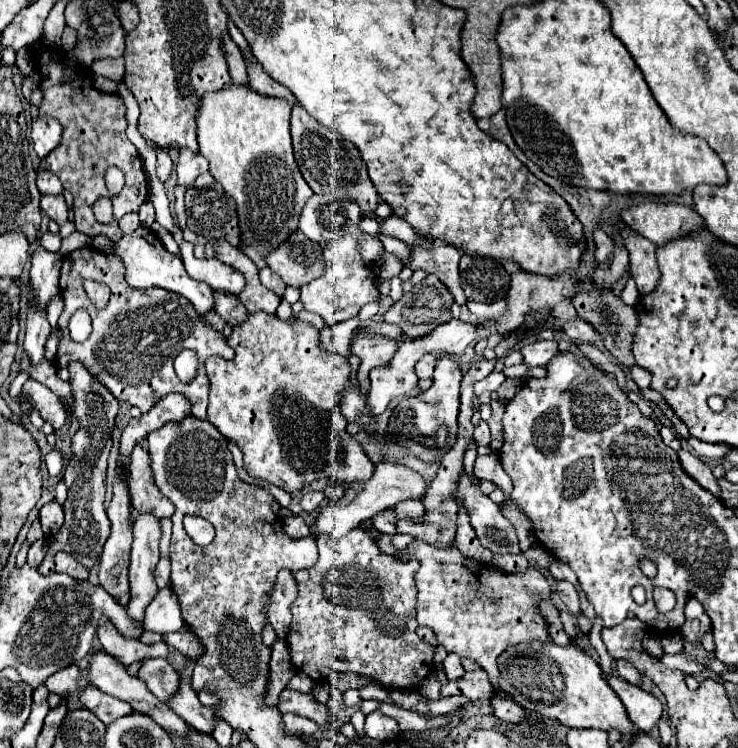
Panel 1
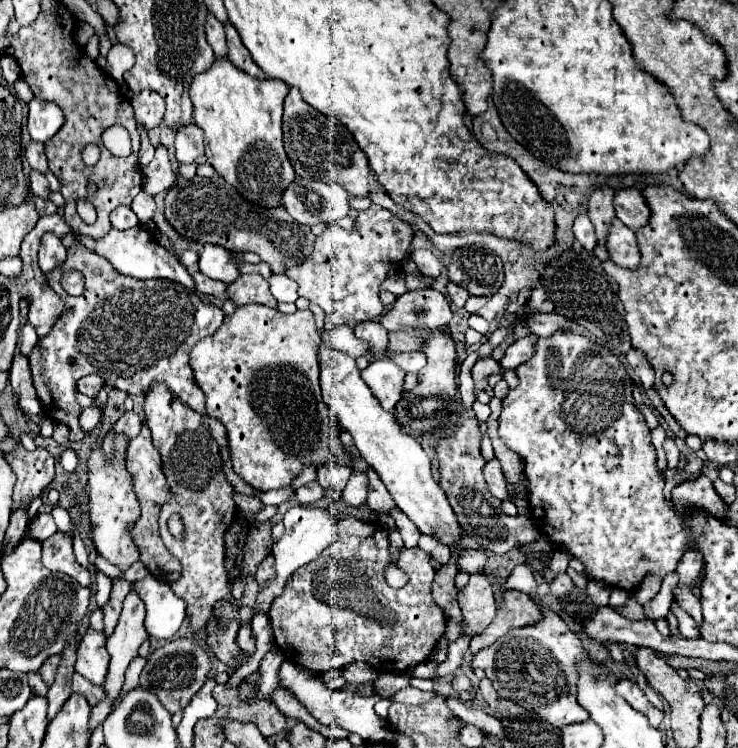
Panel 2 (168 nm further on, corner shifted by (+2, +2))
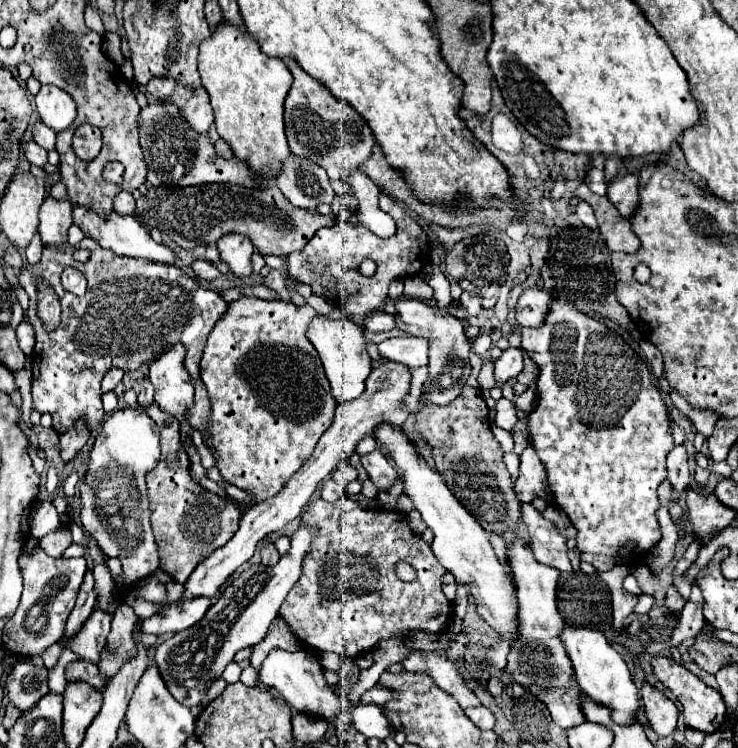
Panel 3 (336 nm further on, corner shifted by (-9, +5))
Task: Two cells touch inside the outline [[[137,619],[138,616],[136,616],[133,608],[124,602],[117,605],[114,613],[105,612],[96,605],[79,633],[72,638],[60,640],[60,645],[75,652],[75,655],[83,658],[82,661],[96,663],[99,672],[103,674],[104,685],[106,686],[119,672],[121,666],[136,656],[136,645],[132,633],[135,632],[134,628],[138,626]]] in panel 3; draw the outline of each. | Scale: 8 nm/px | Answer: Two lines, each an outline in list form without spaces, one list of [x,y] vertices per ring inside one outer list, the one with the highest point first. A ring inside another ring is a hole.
[[[124,602],[115,608],[106,646],[103,646],[102,653],[96,662],[99,672],[103,674],[105,686],[119,672],[123,664],[136,656],[136,645],[132,633],[138,626],[137,619],[138,616],[133,608]]]
[[[96,605],[79,633],[72,638],[60,640],[60,645],[75,652],[75,655],[83,658],[82,661],[96,663],[103,646],[106,646],[106,638],[109,635],[112,620],[113,613],[105,612]]]

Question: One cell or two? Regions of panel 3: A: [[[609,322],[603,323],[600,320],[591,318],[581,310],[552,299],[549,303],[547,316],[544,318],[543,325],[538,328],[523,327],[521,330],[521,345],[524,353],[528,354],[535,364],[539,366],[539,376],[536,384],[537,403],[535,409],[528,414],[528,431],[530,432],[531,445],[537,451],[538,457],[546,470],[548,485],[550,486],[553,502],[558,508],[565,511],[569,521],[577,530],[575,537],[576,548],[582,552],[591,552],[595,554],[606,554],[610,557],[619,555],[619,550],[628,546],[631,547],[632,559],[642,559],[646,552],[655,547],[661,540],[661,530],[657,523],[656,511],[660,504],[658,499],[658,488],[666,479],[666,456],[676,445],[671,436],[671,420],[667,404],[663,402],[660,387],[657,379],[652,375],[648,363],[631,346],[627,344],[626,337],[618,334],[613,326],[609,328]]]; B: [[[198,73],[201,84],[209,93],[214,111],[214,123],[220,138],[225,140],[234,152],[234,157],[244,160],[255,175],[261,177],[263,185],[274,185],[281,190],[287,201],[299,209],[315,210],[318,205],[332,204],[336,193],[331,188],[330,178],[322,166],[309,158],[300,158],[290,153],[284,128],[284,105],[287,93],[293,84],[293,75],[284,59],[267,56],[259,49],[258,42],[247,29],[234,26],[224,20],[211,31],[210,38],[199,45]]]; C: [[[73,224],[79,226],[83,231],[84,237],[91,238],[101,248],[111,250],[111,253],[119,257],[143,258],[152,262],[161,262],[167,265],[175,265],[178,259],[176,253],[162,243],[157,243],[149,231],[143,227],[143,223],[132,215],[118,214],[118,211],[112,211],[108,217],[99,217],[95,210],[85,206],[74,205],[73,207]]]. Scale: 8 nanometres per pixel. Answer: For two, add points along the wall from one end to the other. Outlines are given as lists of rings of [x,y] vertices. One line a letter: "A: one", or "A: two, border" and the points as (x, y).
A: one
B: two, border (290, 153), (279, 166), (273, 178), (274, 181)
C: one

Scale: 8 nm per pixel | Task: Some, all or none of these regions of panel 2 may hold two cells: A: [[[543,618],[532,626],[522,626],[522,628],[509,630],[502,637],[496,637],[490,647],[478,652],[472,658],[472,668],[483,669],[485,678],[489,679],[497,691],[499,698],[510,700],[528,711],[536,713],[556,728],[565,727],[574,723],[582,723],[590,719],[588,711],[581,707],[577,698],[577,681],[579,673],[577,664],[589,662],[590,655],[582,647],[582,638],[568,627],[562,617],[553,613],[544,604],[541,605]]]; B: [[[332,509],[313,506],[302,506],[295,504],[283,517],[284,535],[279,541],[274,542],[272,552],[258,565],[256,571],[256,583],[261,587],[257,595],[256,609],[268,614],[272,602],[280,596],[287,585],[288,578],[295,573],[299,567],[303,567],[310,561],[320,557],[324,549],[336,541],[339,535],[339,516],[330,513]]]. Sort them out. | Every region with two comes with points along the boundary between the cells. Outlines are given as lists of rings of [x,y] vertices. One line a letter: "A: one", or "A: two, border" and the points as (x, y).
A: one
B: two, border (271, 554), (272, 567), (276, 575), (262, 587)

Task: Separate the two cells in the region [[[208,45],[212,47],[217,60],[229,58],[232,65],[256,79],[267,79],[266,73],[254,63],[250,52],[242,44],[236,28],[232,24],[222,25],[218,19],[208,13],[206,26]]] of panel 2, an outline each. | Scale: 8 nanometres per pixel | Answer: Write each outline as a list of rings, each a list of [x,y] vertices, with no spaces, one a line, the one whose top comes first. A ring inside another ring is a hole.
[[[210,12],[206,20],[205,33],[208,45],[212,47],[216,59],[222,60],[229,58],[225,26],[218,19],[214,18],[214,15]]]
[[[232,24],[225,26],[226,31],[226,43],[229,49],[229,60],[232,65],[244,73],[248,73],[251,77],[256,79],[267,79],[266,73],[262,69],[258,68],[258,65],[254,63],[250,52],[242,44],[240,36],[236,28]]]

